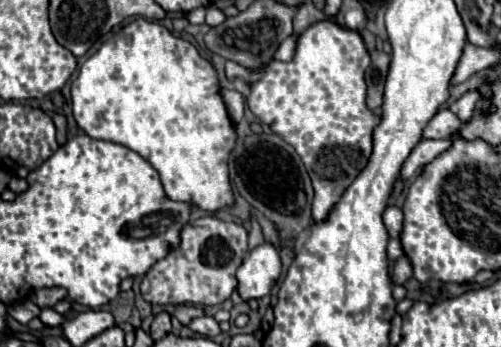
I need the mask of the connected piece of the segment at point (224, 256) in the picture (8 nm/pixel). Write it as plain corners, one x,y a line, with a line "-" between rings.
203,216
181,230
181,242
143,276
141,294
151,304
215,306
225,302
235,286
235,272
247,254
247,232
241,224

